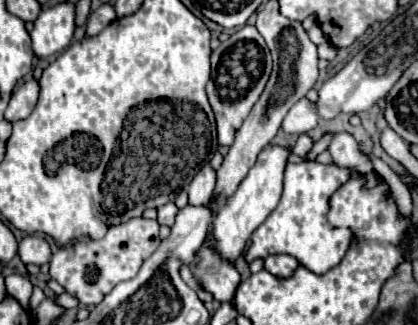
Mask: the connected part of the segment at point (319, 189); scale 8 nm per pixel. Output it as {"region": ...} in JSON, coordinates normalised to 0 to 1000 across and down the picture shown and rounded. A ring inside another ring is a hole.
{"region":[[[718,495],[718,502],[689,502],[689,520],[679,526],[679,594],[665,625],[665,637],[646,655],[646,668],[603,717],[598,754],[584,778],[589,809],[603,809],[608,797],[636,797],[641,785],[679,778],[694,791],[708,791],[708,803],[742,828],[746,840],[766,846],[785,828],[804,822],[823,778],[837,766],[842,748],[842,705],[833,698],[799,698],[785,686],[785,618],[794,612],[794,594],[823,569],[823,557],[837,557],[842,545],[871,545],[876,582],[890,582],[904,569],[900,532],[861,538],[852,520],[823,520],[809,508],[770,508],[761,495]]]}

